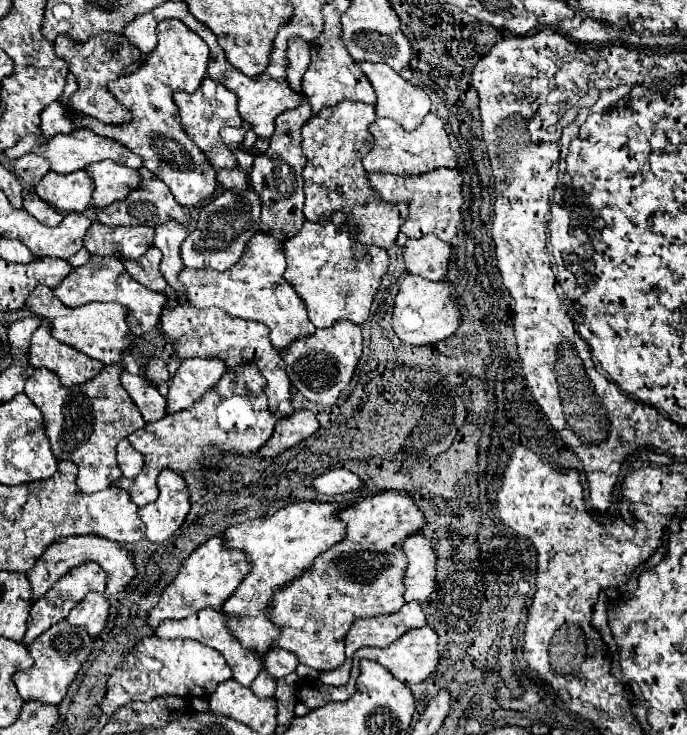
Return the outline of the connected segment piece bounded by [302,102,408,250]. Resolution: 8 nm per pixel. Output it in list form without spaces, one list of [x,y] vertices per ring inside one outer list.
[[[340,102],[322,112],[314,114],[302,126],[302,148],[308,158],[304,168],[304,216],[308,220],[318,220],[320,216],[330,216],[336,210],[344,210],[350,224],[354,226],[354,238],[362,240],[366,246],[380,246],[390,250],[396,242],[400,226],[408,216],[408,202],[386,202],[370,186],[362,160],[366,152],[374,148],[374,138],[368,126],[374,122],[374,106],[364,102]]]

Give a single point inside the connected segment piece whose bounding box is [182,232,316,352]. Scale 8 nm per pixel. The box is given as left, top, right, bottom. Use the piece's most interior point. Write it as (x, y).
(253, 289)

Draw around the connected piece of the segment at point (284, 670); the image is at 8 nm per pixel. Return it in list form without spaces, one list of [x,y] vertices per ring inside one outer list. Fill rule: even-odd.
[[[274,648],[270,654],[264,656],[264,666],[266,666],[268,674],[274,678],[282,678],[282,676],[294,672],[298,664],[300,664],[298,656],[294,652],[282,650],[282,648]]]

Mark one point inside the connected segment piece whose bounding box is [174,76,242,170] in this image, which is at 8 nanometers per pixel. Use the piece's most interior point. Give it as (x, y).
(212, 106)

